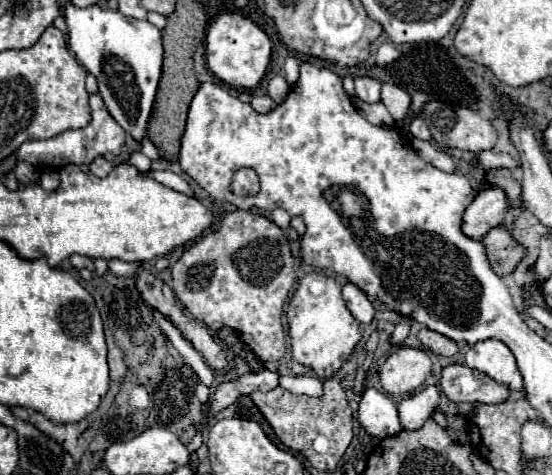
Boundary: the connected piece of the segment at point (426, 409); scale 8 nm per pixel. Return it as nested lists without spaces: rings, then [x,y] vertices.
[[[433,385],[425,387],[421,393],[413,397],[403,399],[399,403],[399,419],[403,429],[421,429],[439,407],[439,401],[441,401],[441,395]]]

